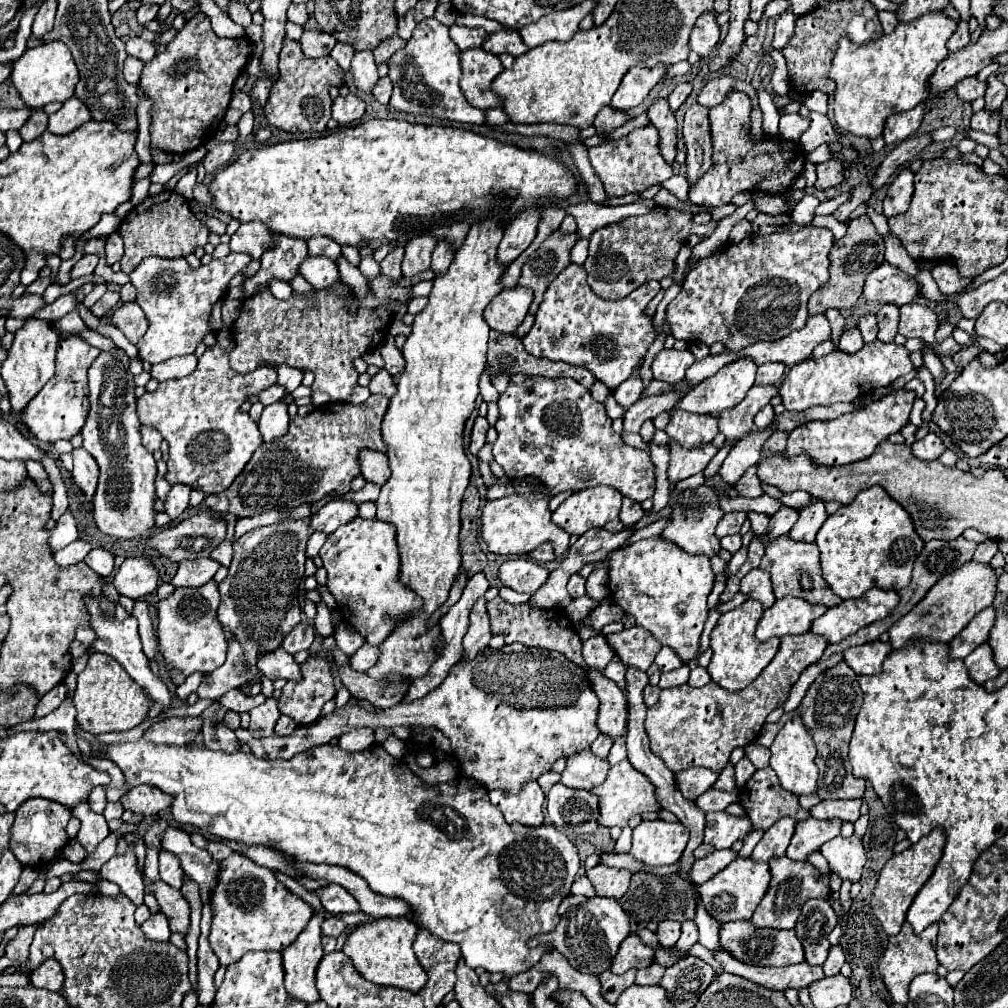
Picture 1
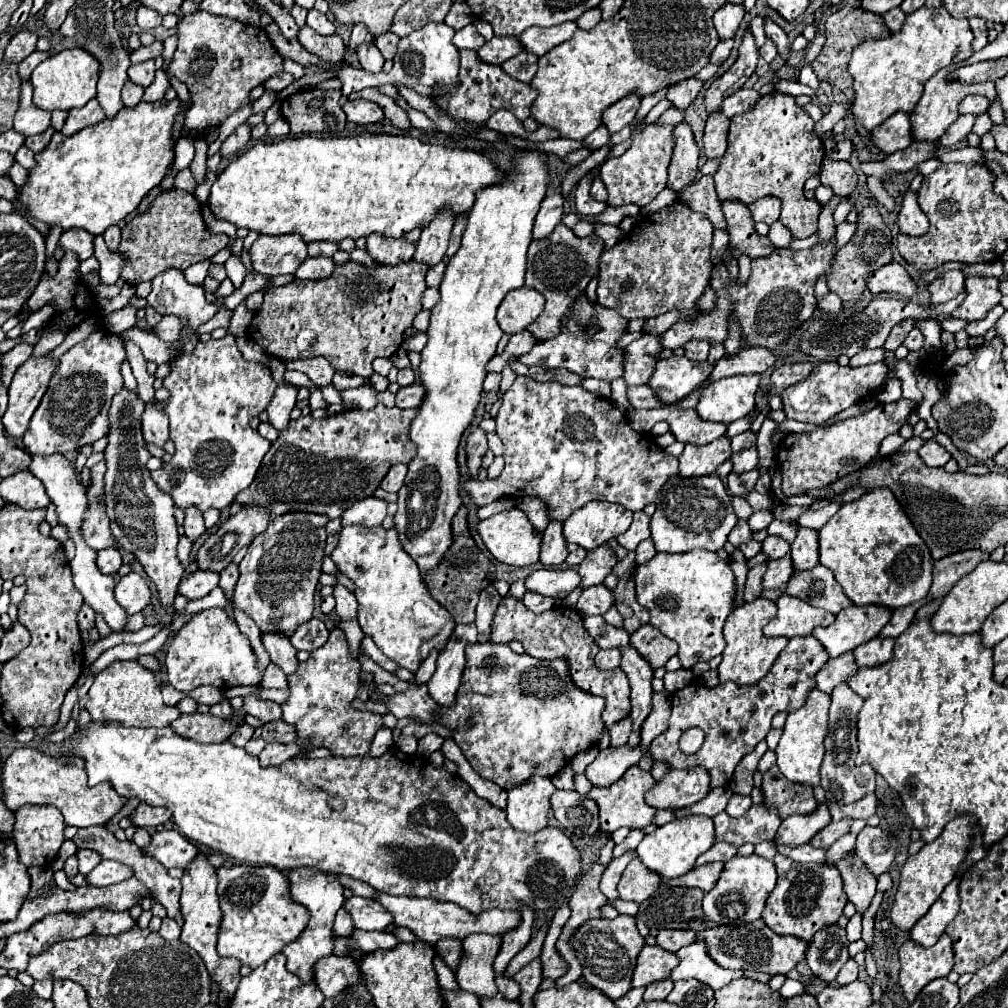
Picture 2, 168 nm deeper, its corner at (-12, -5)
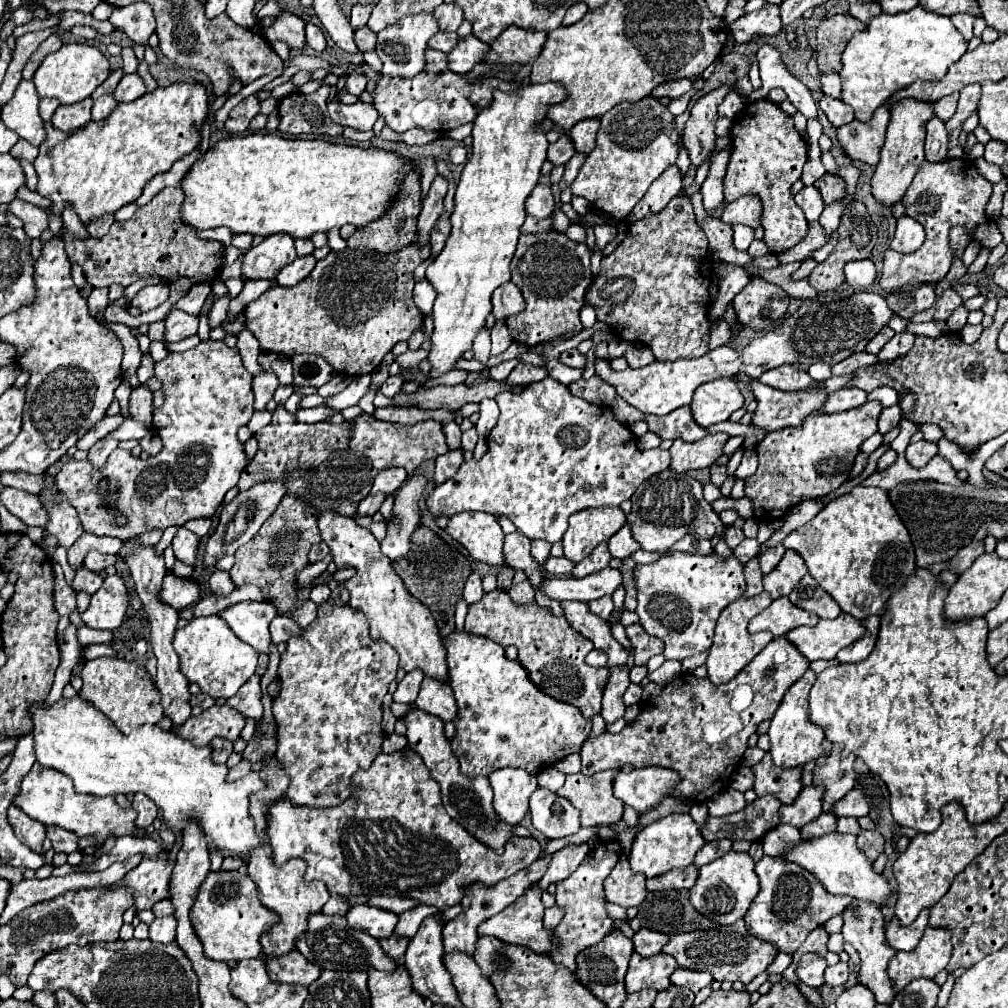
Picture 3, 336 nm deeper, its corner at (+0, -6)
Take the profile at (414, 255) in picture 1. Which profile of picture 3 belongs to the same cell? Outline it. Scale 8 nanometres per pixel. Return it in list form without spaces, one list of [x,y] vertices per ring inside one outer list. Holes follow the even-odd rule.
[[[435,176],[429,194],[423,200],[423,210],[417,218],[417,238],[415,244],[425,246],[431,238],[431,228],[435,228],[439,216],[443,214],[443,198],[447,194],[447,180],[443,176]]]

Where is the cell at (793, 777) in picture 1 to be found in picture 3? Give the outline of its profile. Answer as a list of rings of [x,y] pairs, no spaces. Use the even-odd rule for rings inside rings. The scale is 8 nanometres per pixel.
[[[811,670],[805,672],[805,676],[801,680],[797,680],[789,692],[785,694],[785,698],[781,700],[773,720],[771,720],[771,728],[769,728],[769,738],[771,738],[771,748],[769,754],[773,758],[773,764],[779,768],[805,768],[805,764],[809,764],[811,760],[819,758],[823,748],[823,728],[819,728],[817,724],[811,724],[811,720],[807,722],[807,696],[811,686],[815,684],[815,674]]]

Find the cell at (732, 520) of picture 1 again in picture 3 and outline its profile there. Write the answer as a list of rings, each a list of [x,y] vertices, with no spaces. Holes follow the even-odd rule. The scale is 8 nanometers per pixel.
[[[727,526],[727,528],[725,528],[725,542],[727,542],[727,546],[729,546],[731,550],[733,550],[743,538],[745,538],[745,534],[743,534],[741,528],[735,528],[735,526]]]

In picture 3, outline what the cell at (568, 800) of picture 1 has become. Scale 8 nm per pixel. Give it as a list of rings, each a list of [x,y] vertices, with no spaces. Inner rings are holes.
[[[537,788],[529,800],[533,826],[547,838],[565,838],[575,834],[579,826],[579,810],[547,788]]]

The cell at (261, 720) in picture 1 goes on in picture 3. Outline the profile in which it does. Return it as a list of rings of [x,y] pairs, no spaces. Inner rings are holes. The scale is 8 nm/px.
[[[253,674],[239,692],[227,700],[227,706],[239,710],[245,718],[259,720],[263,716],[263,704],[261,704],[261,688],[259,688],[259,676]]]

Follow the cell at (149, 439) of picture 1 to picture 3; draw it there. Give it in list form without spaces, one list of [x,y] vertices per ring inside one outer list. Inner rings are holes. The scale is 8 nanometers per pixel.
[[[141,384],[131,392],[129,414],[135,422],[141,422],[147,428],[151,428],[151,424],[153,424],[153,396],[147,386]]]

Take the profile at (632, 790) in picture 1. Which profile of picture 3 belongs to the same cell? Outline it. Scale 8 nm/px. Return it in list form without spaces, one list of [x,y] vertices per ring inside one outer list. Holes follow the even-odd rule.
[[[615,770],[593,776],[569,774],[559,796],[567,798],[581,812],[581,826],[613,824],[623,818],[623,802],[613,796]]]

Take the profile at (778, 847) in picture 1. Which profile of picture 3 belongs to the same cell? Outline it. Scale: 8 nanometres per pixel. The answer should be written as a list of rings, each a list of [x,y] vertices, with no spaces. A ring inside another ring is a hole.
[[[815,786],[803,788],[793,804],[779,808],[781,822],[791,824],[795,828],[803,828],[805,824],[809,824],[811,820],[815,820],[823,812],[821,810],[821,796],[823,796],[821,786],[819,788],[815,788]]]

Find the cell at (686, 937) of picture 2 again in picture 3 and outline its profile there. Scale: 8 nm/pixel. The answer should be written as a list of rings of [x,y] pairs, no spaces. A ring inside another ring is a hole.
[[[641,928],[635,936],[633,936],[633,944],[635,944],[635,952],[641,956],[653,956],[659,954],[661,948],[667,944],[669,936],[661,934],[661,932],[653,932],[653,930],[645,930]]]

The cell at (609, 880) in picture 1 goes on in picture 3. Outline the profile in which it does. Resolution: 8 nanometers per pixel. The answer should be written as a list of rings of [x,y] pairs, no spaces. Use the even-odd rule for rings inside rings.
[[[621,854],[617,866],[605,880],[605,898],[623,908],[639,906],[647,896],[645,878],[637,872],[631,872],[627,856]]]

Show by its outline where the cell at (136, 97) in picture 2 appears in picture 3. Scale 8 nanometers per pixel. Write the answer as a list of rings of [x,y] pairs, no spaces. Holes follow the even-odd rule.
[[[105,94],[105,96],[97,98],[95,104],[93,104],[93,110],[91,110],[91,118],[93,118],[93,120],[103,120],[103,118],[107,118],[117,104],[119,104],[119,102],[115,100],[113,94]]]

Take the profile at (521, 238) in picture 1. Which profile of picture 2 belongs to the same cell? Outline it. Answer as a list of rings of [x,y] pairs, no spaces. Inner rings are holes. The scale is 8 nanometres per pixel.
[[[561,193],[545,195],[545,199],[541,201],[541,209],[537,213],[537,219],[535,219],[533,239],[549,235],[559,225],[561,217],[563,217],[563,203],[565,203],[565,199]]]

